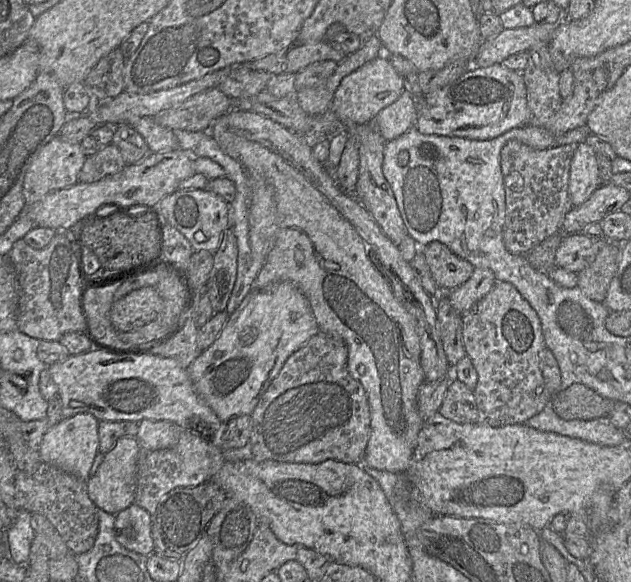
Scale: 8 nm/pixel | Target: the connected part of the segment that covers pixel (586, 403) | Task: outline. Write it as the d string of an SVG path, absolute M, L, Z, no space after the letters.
M573 384L552 398L553 411L567 421L608 418L614 404L581 384Z

